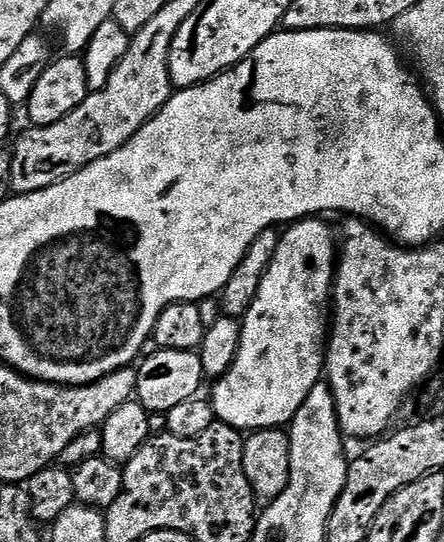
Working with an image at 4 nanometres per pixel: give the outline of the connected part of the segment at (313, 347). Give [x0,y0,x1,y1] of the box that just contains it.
[212,217,340,433]

